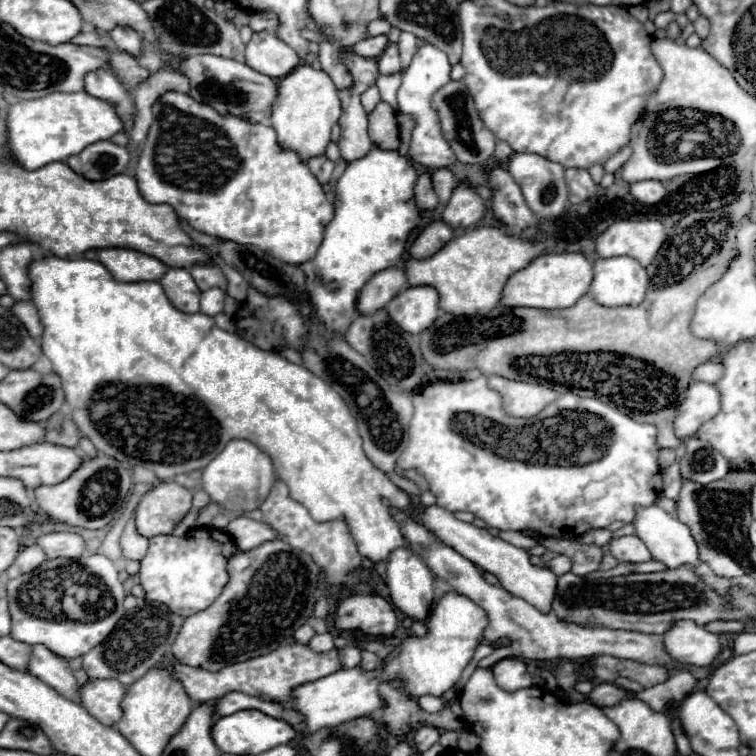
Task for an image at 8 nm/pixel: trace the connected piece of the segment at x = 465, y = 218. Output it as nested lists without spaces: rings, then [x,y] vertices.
[[[459,184],[443,210],[443,222],[447,222],[455,230],[471,228],[483,218],[483,214],[485,214],[483,198],[469,184]]]

